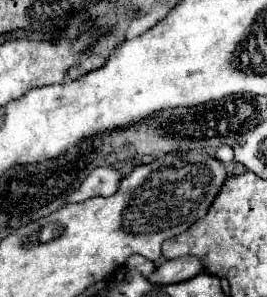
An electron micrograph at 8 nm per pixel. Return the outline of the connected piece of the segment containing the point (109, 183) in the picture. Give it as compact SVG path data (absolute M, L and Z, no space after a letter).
M99 167L91 171L91 175L81 183L73 195L69 195L67 203L85 203L91 197L109 197L117 191L119 185L119 171L113 167Z

